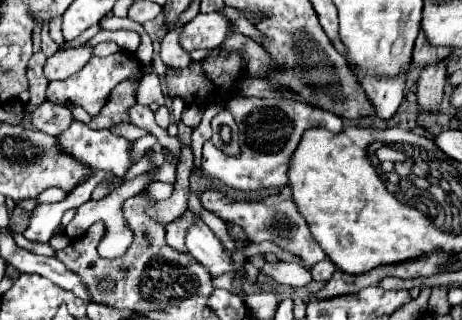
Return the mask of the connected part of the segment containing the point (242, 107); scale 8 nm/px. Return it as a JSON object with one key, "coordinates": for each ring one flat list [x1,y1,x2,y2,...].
{"coordinates":[[231,98,229,110,239,126,241,152,237,156,229,156,217,150,211,142,205,142,201,168,207,176,213,176,241,192,255,192,261,188,285,188,289,162,301,140,303,130,319,126,327,128,329,132,341,132,343,128,343,120,339,116,293,98]]}

